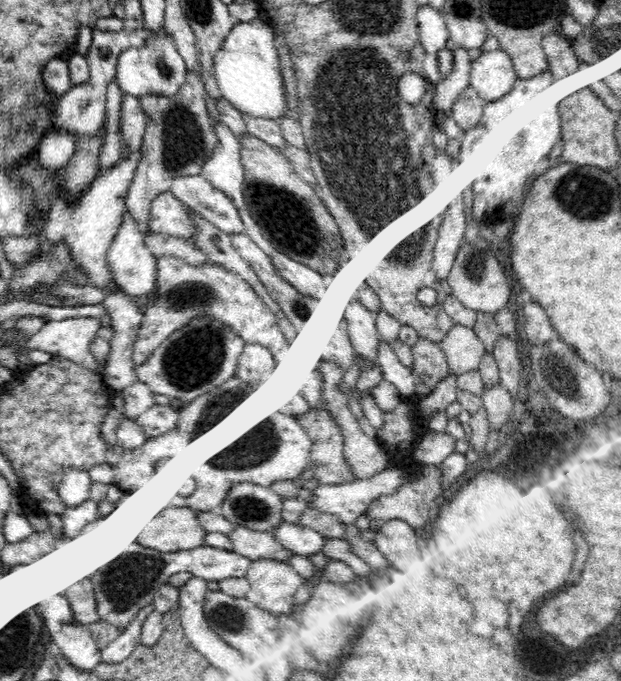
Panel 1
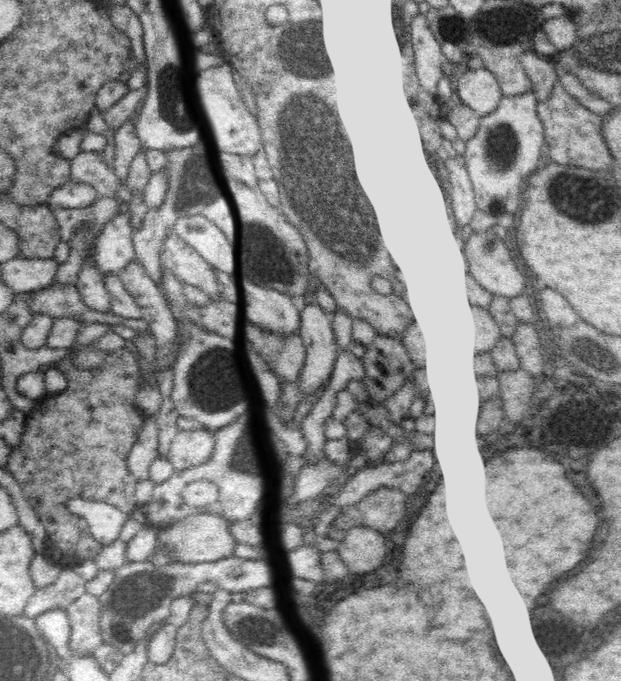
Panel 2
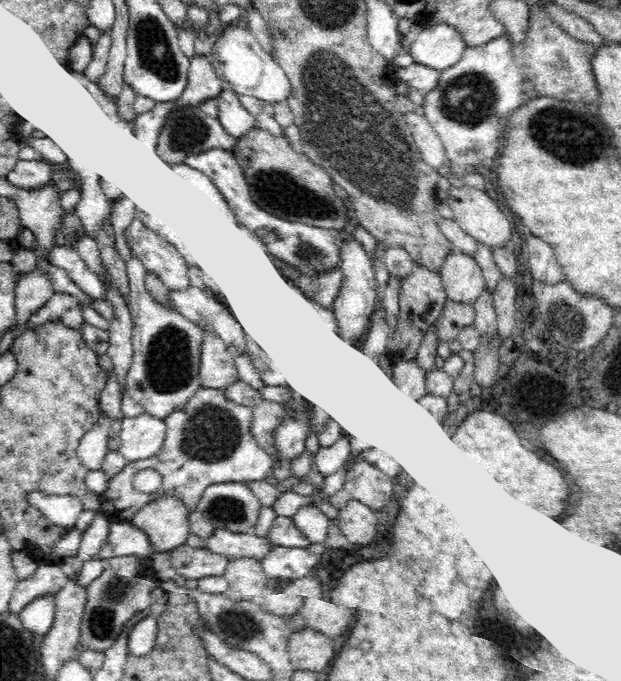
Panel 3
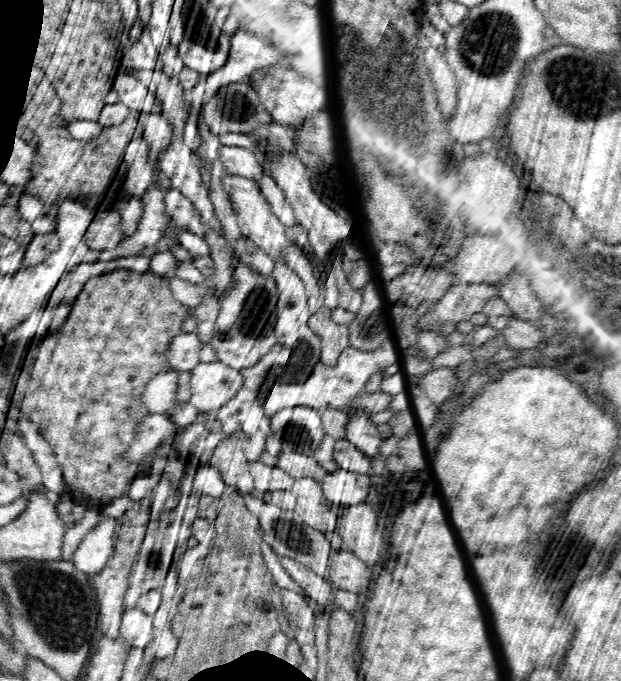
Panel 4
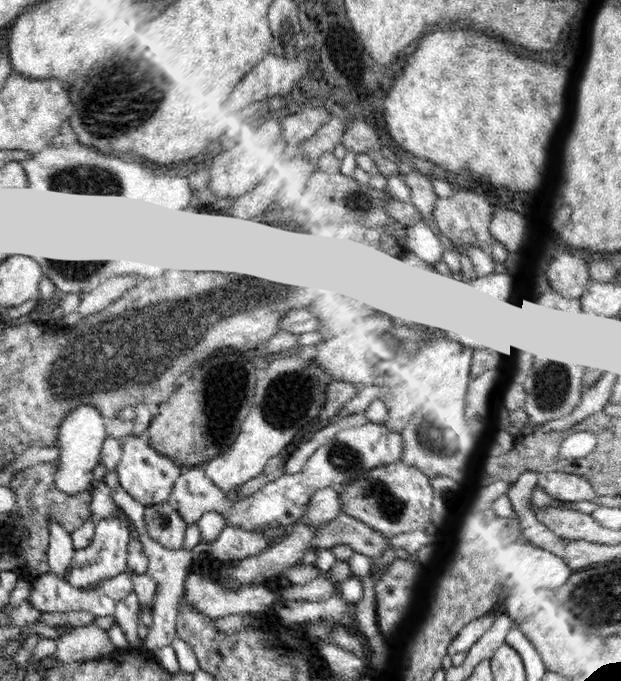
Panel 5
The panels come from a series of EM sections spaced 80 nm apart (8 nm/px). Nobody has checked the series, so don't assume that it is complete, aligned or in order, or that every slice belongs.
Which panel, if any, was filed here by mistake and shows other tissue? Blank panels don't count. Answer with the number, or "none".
none

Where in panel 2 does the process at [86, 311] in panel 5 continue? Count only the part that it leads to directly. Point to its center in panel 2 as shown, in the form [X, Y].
[463, 201]

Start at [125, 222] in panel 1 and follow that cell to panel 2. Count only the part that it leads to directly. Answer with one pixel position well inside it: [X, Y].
[154, 310]

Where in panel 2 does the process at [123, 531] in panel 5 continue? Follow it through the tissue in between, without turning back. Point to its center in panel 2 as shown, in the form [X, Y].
[173, 114]

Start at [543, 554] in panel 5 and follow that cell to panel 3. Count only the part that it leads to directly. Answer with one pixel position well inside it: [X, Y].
[38, 617]

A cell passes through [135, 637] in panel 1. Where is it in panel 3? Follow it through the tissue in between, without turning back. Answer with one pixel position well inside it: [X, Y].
[107, 680]

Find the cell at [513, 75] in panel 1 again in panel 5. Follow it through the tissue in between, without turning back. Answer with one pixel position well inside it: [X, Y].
[17, 279]

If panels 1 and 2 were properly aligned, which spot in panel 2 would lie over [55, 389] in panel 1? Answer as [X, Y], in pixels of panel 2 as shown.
[84, 420]

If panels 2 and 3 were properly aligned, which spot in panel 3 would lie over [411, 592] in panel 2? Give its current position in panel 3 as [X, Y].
[404, 562]

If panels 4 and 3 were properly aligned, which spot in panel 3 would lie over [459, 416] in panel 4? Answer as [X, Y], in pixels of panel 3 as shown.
[409, 494]

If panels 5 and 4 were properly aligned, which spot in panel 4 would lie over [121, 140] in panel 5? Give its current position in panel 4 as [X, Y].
[538, 86]

